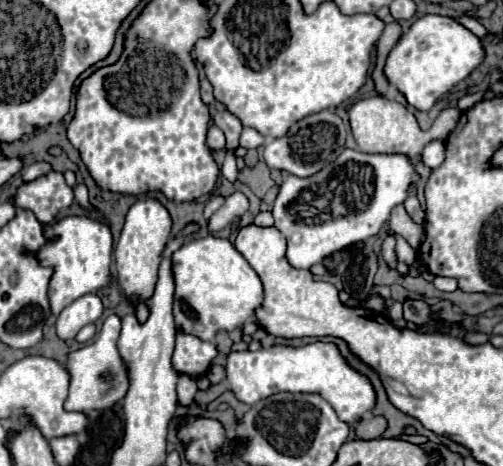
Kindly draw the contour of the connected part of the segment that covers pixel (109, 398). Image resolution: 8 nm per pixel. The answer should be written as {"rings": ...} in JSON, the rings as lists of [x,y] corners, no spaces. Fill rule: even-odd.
{"rings":[[[110,315],[104,321],[100,337],[92,345],[86,345],[68,355],[66,369],[70,373],[70,395],[64,403],[66,411],[88,413],[90,409],[108,409],[114,403],[122,401],[122,397],[128,389],[128,379],[126,379],[126,369],[124,369],[124,363],[122,363],[122,359],[118,355],[118,347],[116,347],[118,333],[120,333],[120,317]]]}

